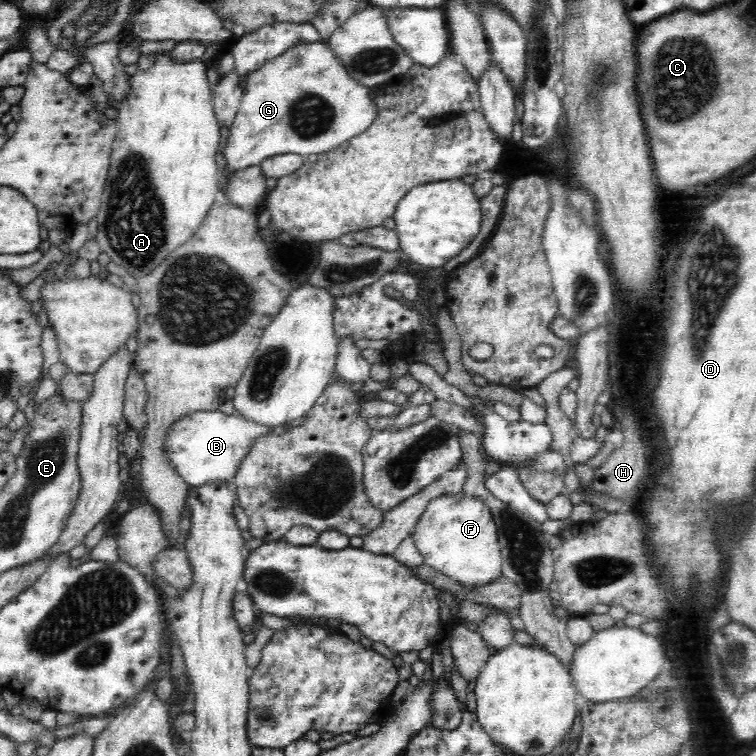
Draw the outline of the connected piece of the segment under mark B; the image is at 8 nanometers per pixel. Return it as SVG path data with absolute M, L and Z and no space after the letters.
M218 410L196 411L188 416L173 421L162 439L162 450L165 451L166 462L191 487L212 481L232 481L238 465L249 451L249 444L268 427L256 424L246 417L226 415Z

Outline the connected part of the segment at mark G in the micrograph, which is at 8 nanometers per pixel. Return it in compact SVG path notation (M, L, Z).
M323 42L296 44L284 54L273 58L259 69L248 74L243 83L243 96L235 115L230 136L224 148L226 168L220 170L218 188L226 196L226 175L260 165L266 158L280 154L298 154L303 158L335 149L344 141L350 141L376 120L377 107L370 99L370 90L352 80L340 61Z

